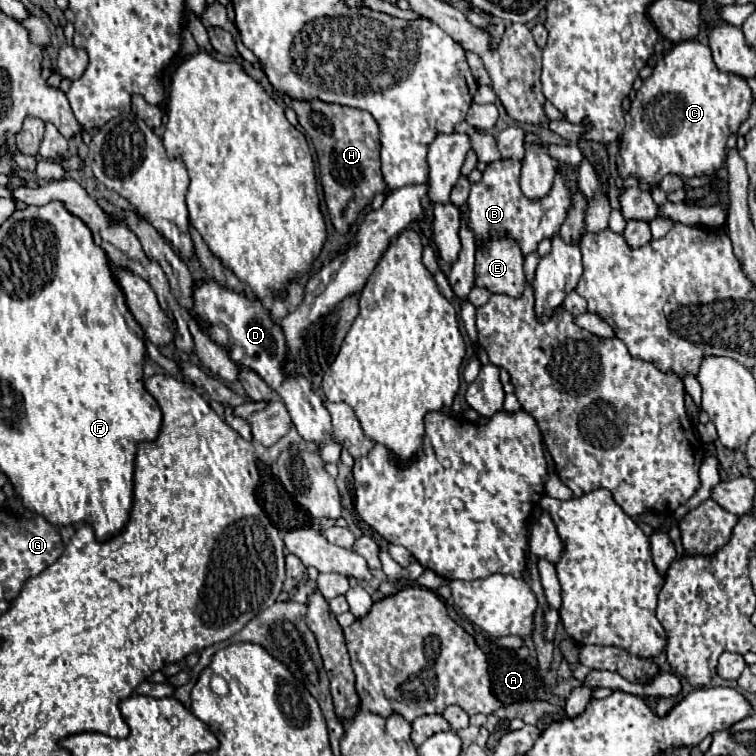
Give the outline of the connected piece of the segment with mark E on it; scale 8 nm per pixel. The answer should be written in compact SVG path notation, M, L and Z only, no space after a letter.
M491 240L483 252L477 250L475 284L513 298L521 296L527 280L519 246L513 240Z

